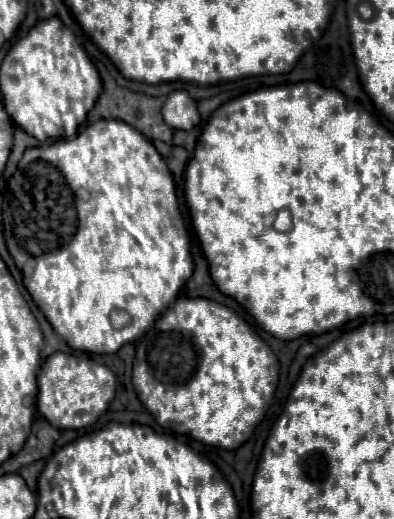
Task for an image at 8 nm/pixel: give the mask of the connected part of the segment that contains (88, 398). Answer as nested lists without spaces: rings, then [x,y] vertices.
[[[65,352],[51,354],[37,376],[37,408],[39,412],[55,426],[55,428],[87,428],[91,426],[109,406],[115,396],[115,374],[103,366],[93,362],[87,356],[75,356]]]

